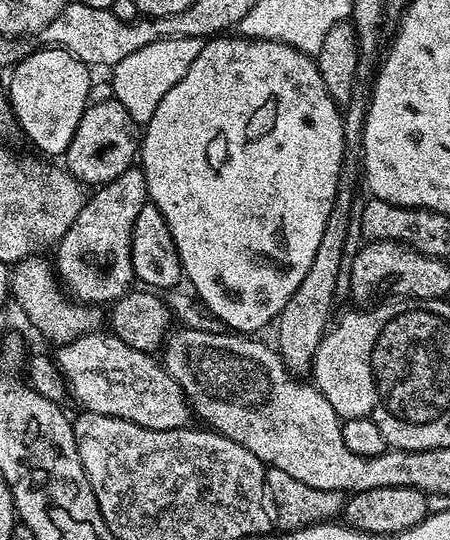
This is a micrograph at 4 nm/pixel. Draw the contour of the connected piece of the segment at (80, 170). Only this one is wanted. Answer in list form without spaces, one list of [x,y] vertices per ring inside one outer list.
[[[106,99],[88,104],[81,115],[81,123],[77,123],[77,131],[73,131],[73,143],[69,143],[65,154],[65,168],[79,182],[87,187],[98,187],[117,179],[125,170],[136,164],[141,133],[135,120],[114,99]]]

